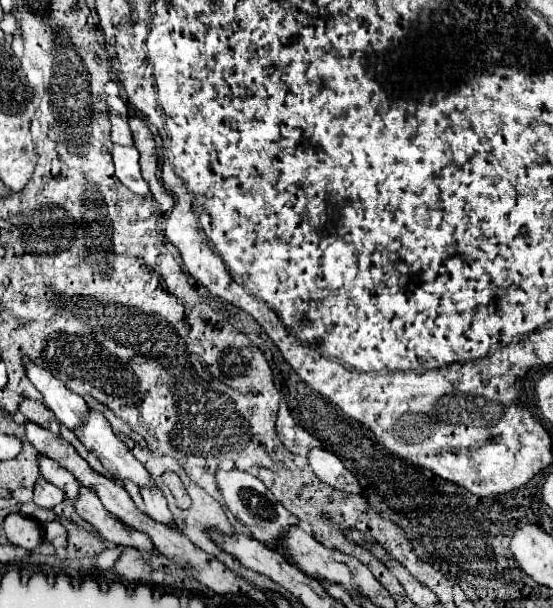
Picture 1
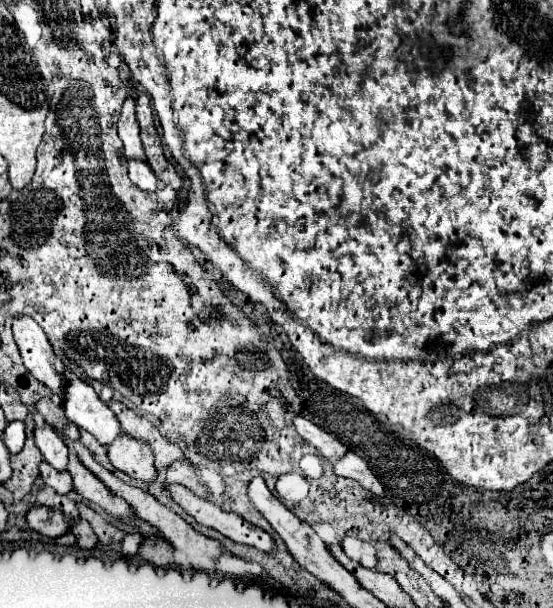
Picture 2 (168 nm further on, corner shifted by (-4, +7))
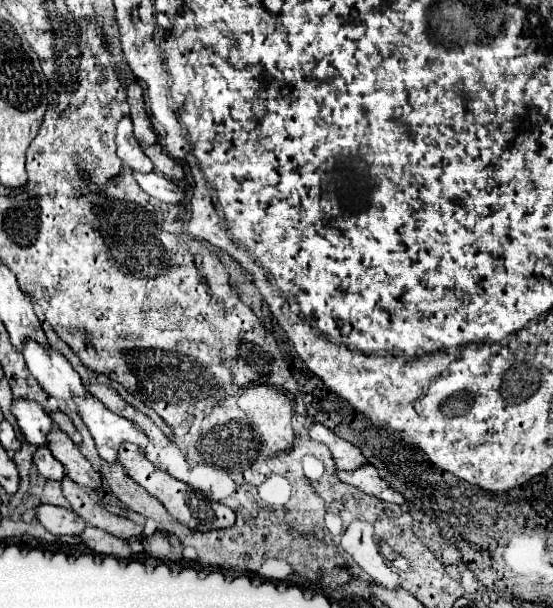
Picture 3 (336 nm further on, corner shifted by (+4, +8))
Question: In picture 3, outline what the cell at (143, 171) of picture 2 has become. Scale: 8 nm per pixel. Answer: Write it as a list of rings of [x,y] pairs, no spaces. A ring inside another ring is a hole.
[[[133,172],[135,176],[135,182],[153,198],[159,198],[163,202],[181,202],[183,200],[183,192],[179,190],[177,184],[173,184],[171,180],[163,178],[161,174],[157,172],[149,172],[149,174],[143,174],[143,172]]]

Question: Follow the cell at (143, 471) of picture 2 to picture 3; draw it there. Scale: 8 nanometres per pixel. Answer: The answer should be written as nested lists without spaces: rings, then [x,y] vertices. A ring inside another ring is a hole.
[[[93,396],[87,400],[79,400],[75,404],[77,404],[79,416],[83,418],[85,426],[89,428],[89,432],[97,444],[99,456],[105,462],[117,464],[119,462],[119,448],[125,442],[133,442],[139,446],[141,452],[145,452],[149,440],[147,440],[145,432],[139,430],[131,420],[113,414]]]

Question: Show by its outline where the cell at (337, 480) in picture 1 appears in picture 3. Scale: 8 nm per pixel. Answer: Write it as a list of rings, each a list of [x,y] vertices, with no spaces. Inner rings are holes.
[[[365,464],[365,466],[361,466],[357,470],[351,470],[351,472],[337,470],[337,478],[341,482],[347,482],[347,484],[359,488],[361,492],[377,496],[377,498],[381,498],[385,502],[393,502],[393,504],[405,504],[407,502],[399,492],[389,488],[389,484],[385,480],[379,478],[375,466],[371,466],[371,464]]]

